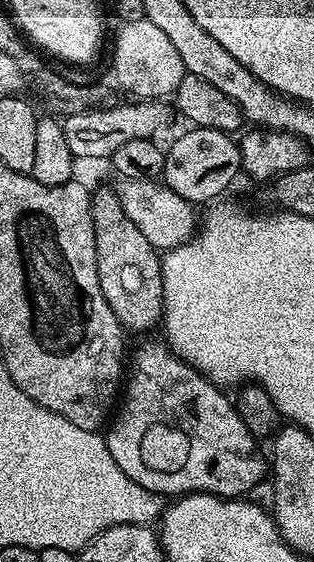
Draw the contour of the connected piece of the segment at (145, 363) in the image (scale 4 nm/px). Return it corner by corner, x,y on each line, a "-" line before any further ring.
146,341
136,351
134,355
134,365
132,367
132,377
126,389
126,397
122,403
120,413
111,422
112,427
105,434
107,450
114,458
114,463
126,472
134,482
138,483
144,490
150,490
163,497
181,497
189,493
208,493
216,497
227,497
229,499
240,499
247,496
264,477
268,475
268,461
256,451
258,445
257,438
242,422
242,417
238,415
233,400
226,397
219,386
213,384
204,374
197,372
191,365
186,364
176,356
167,344
163,341

